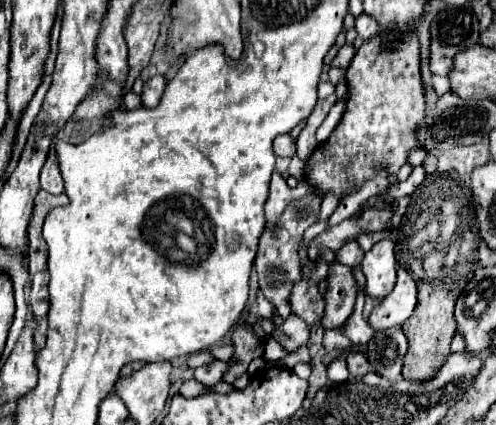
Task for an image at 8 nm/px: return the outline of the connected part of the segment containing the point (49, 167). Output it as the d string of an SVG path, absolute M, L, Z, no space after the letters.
M55 150L49 152L49 158L47 158L45 166L41 168L41 188L47 190L49 194L55 194L55 196L63 192L63 178L59 174Z

